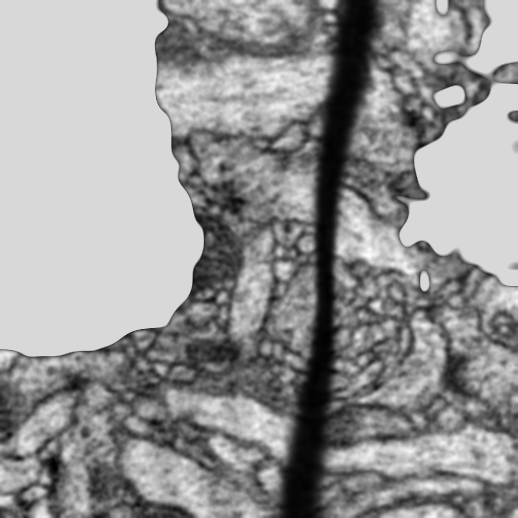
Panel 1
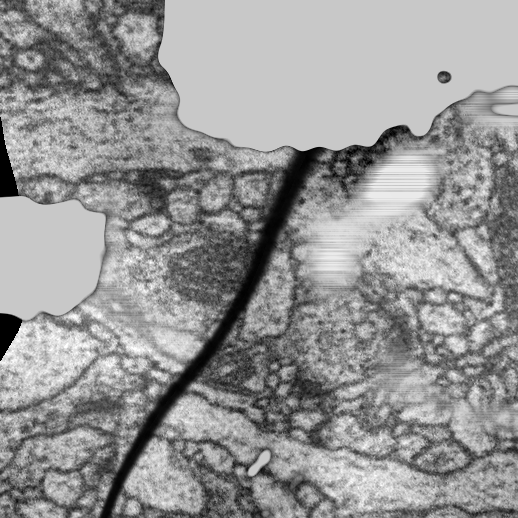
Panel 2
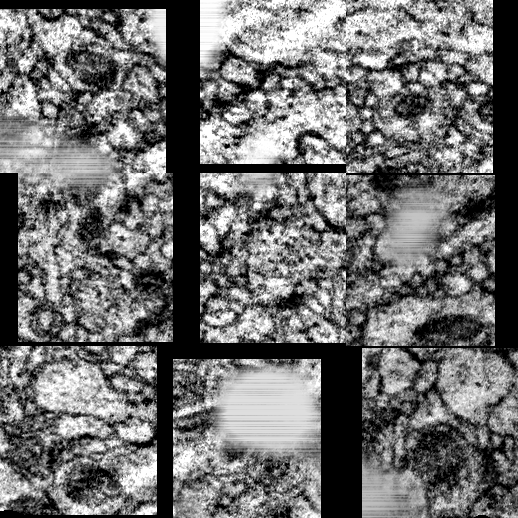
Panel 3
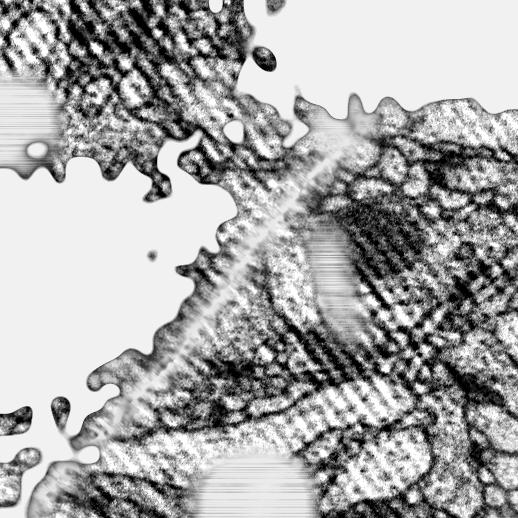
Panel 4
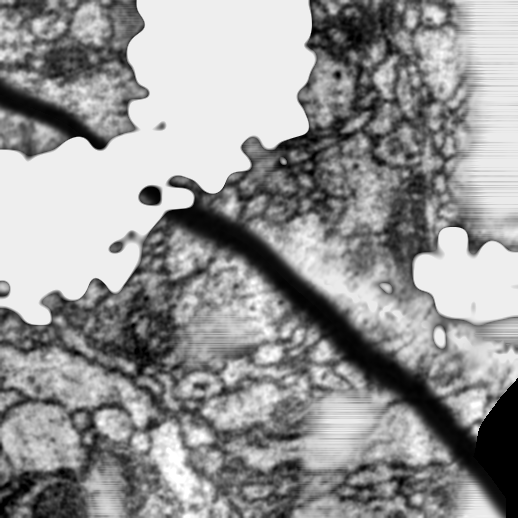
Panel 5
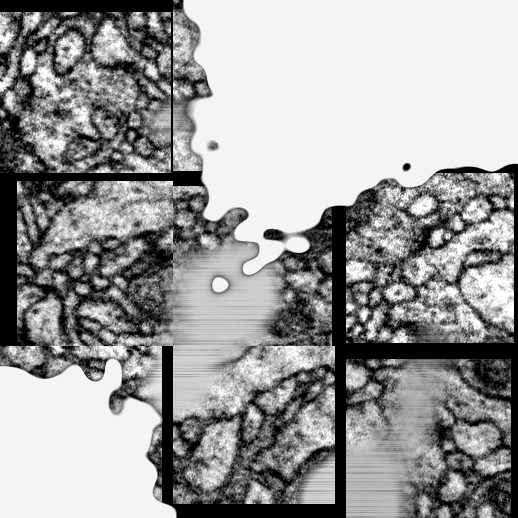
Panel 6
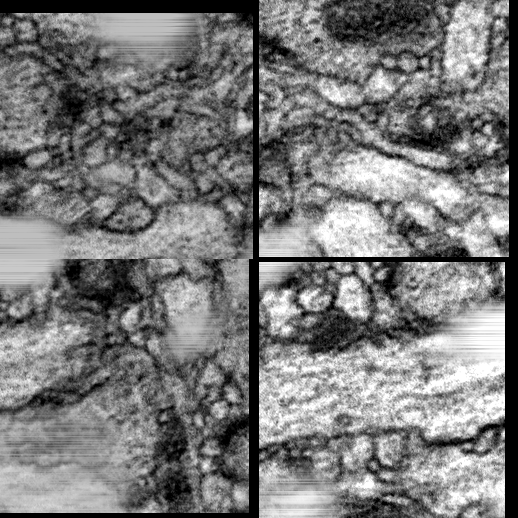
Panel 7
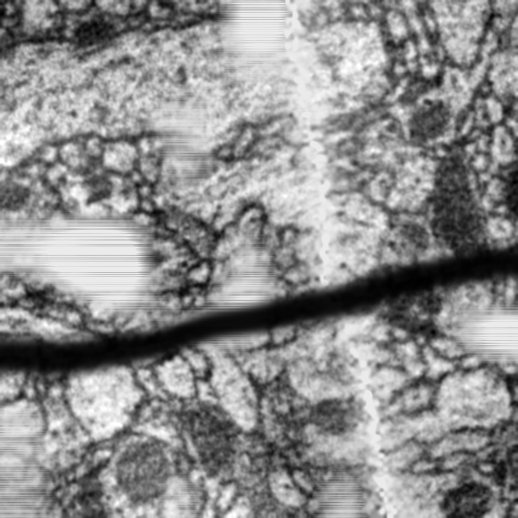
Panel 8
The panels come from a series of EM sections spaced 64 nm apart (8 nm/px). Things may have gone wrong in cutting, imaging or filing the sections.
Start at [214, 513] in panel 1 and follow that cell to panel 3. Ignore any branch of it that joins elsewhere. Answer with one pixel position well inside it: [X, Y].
[471, 383]

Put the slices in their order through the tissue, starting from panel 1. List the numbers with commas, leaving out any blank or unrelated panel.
1, 6, 4, 2, 7, 5, 8, 3

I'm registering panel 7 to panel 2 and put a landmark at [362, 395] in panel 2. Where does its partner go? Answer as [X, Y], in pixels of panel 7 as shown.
[50, 161]

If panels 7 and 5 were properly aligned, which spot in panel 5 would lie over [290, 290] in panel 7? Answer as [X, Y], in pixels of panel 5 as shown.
[23, 16]

